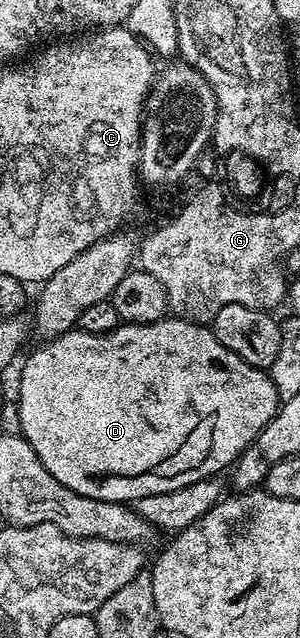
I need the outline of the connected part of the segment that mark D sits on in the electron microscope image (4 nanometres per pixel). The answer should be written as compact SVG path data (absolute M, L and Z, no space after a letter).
M167 316L161 318L159 322L152 324L119 324L116 329L107 334L93 334L92 332L84 332L77 328L70 330L67 334L62 334L59 338L51 338L41 343L39 350L34 350L30 355L25 355L26 363L22 366L22 375L18 378L18 398L16 397L16 405L18 407L18 415L20 416L20 428L22 429L22 437L28 440L28 444L32 444L32 452L36 452L36 456L40 456L40 464L44 464L44 468L48 468L48 472L52 472L52 476L56 476L56 480L60 480L60 484L64 484L64 488L72 488L72 492L80 492L80 496L88 496L92 500L108 500L109 502L121 502L123 504L137 503L139 498L144 496L156 496L164 492L172 492L176 488L184 488L188 484L196 484L205 478L212 478L221 475L222 469L233 467L238 461L238 455L248 448L248 444L252 444L252 440L256 440L256 436L262 429L272 420L272 416L280 405L280 399L277 392L277 386L270 378L267 371L256 368L252 364L248 364L244 360L240 360L240 356L236 356L236 352L228 352L228 348L224 348L224 344L220 344L216 340L213 329L209 325L199 324L196 322L188 322L185 318L177 316Z

